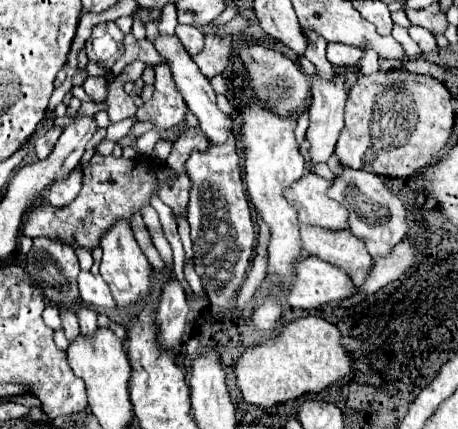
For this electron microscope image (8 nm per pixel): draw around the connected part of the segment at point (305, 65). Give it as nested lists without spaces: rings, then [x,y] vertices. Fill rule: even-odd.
[[[305,56],[299,58],[299,64],[301,64],[301,70],[307,76],[313,76],[313,88],[311,88],[313,90],[311,92],[313,102],[309,106],[309,128],[307,128],[307,134],[305,134],[305,138],[309,140],[309,156],[311,156],[311,162],[327,162],[329,156],[333,154],[337,138],[344,128],[344,109],[348,95],[343,90],[343,76],[341,76],[341,70],[339,70],[337,78],[331,84],[327,84],[327,82],[321,82],[315,76],[315,66]]]

